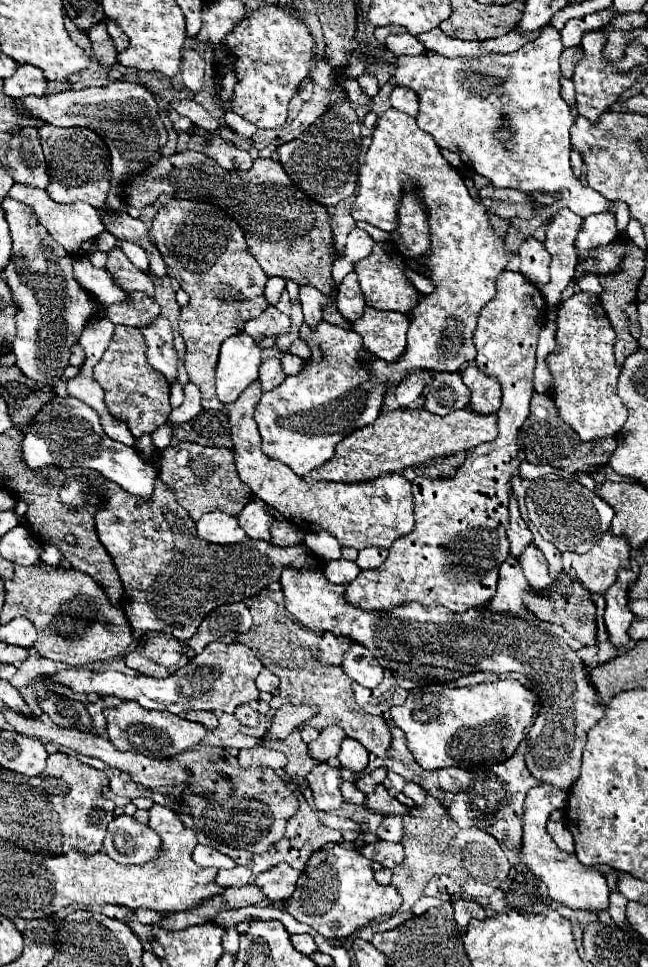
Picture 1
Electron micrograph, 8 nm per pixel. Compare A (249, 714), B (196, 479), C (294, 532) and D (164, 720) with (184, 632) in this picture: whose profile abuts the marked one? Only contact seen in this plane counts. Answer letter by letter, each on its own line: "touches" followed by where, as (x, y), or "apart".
A: apart
B: touches (176, 499)
C: touches (284, 546)
D: apart

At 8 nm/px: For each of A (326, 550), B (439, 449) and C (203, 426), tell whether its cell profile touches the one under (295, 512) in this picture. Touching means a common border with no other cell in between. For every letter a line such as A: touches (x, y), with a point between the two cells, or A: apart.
A: touches (326, 532)
B: touches (349, 482)
C: touches (230, 429)

